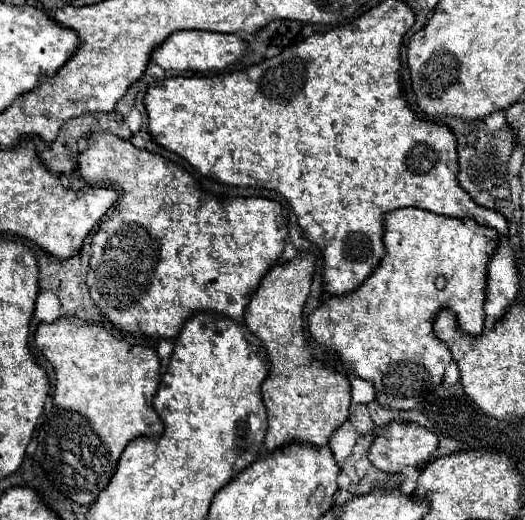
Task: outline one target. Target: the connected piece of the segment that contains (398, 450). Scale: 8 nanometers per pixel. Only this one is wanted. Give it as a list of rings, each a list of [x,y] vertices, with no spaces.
[[[389,423],[369,449],[369,461],[385,473],[401,473],[405,467],[429,463],[437,451],[437,437],[421,425]]]

